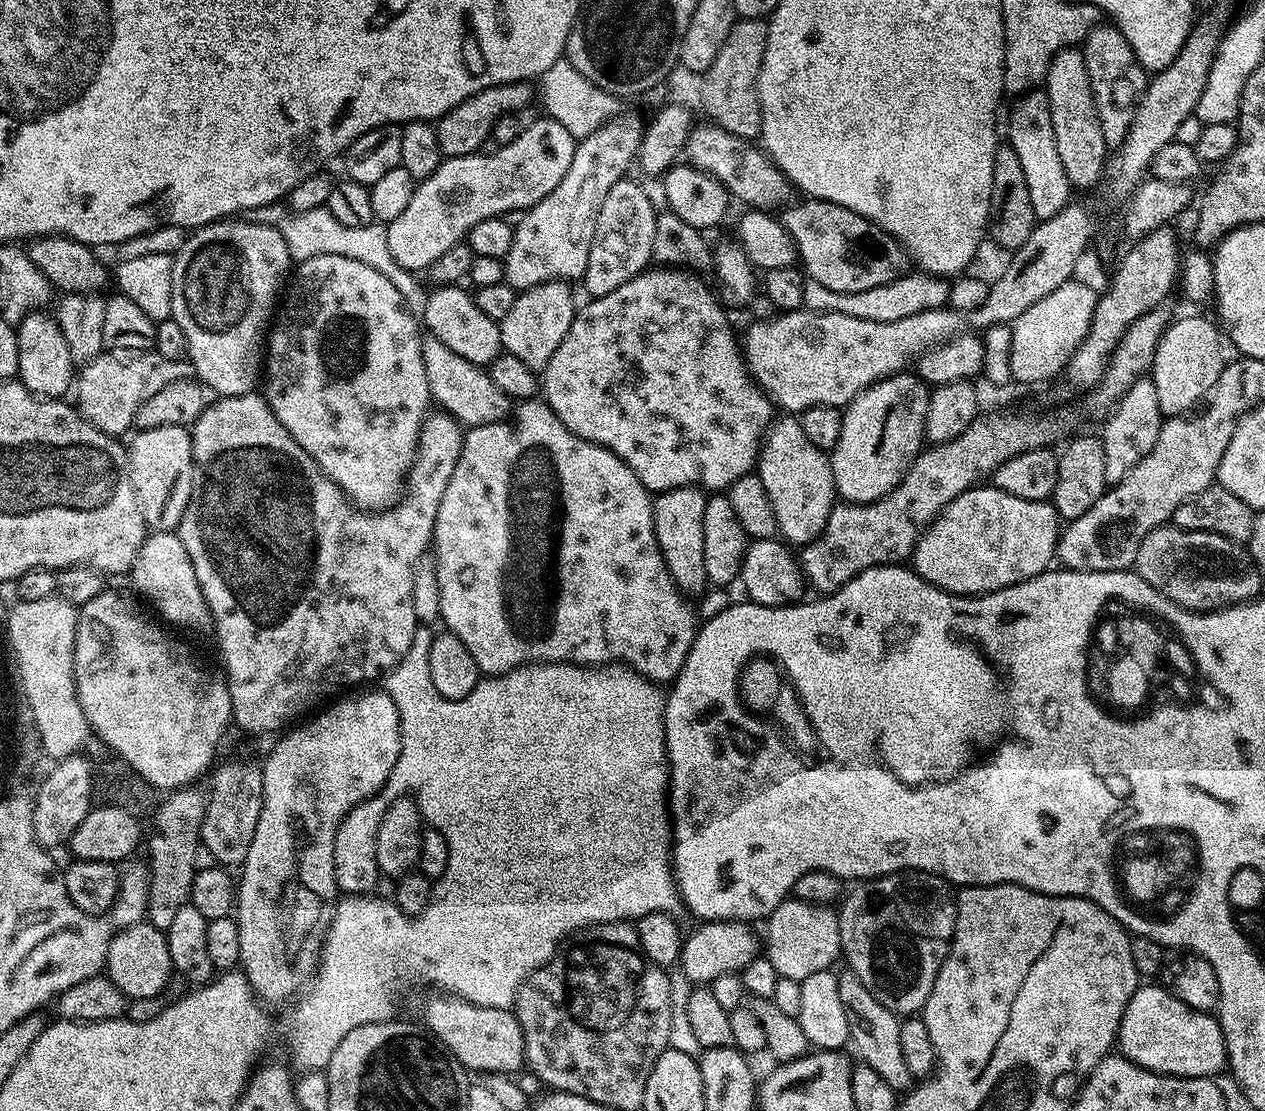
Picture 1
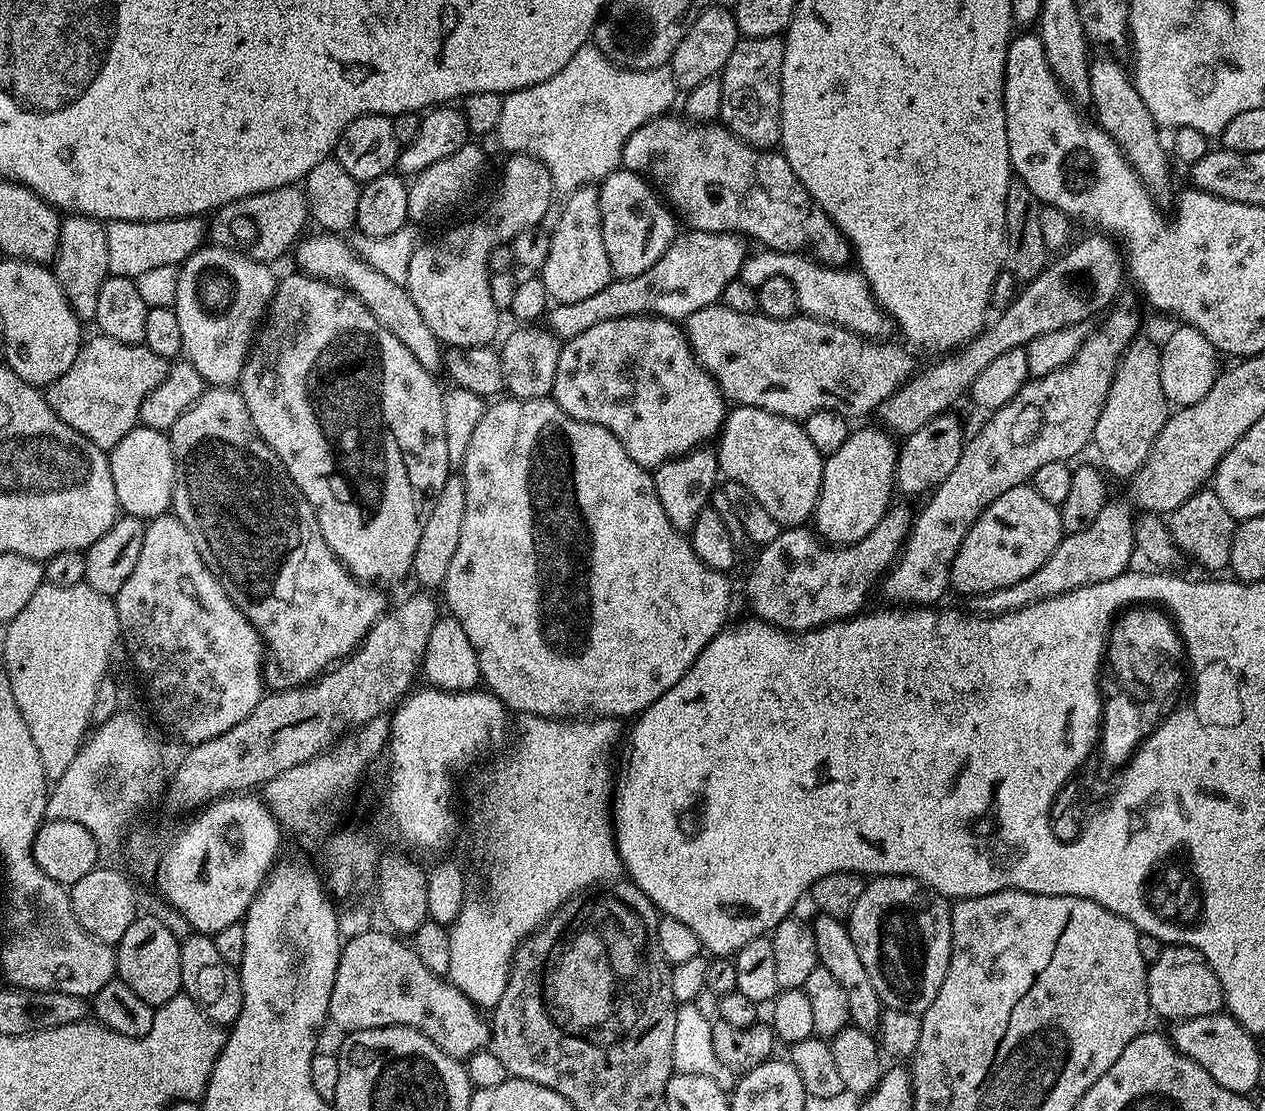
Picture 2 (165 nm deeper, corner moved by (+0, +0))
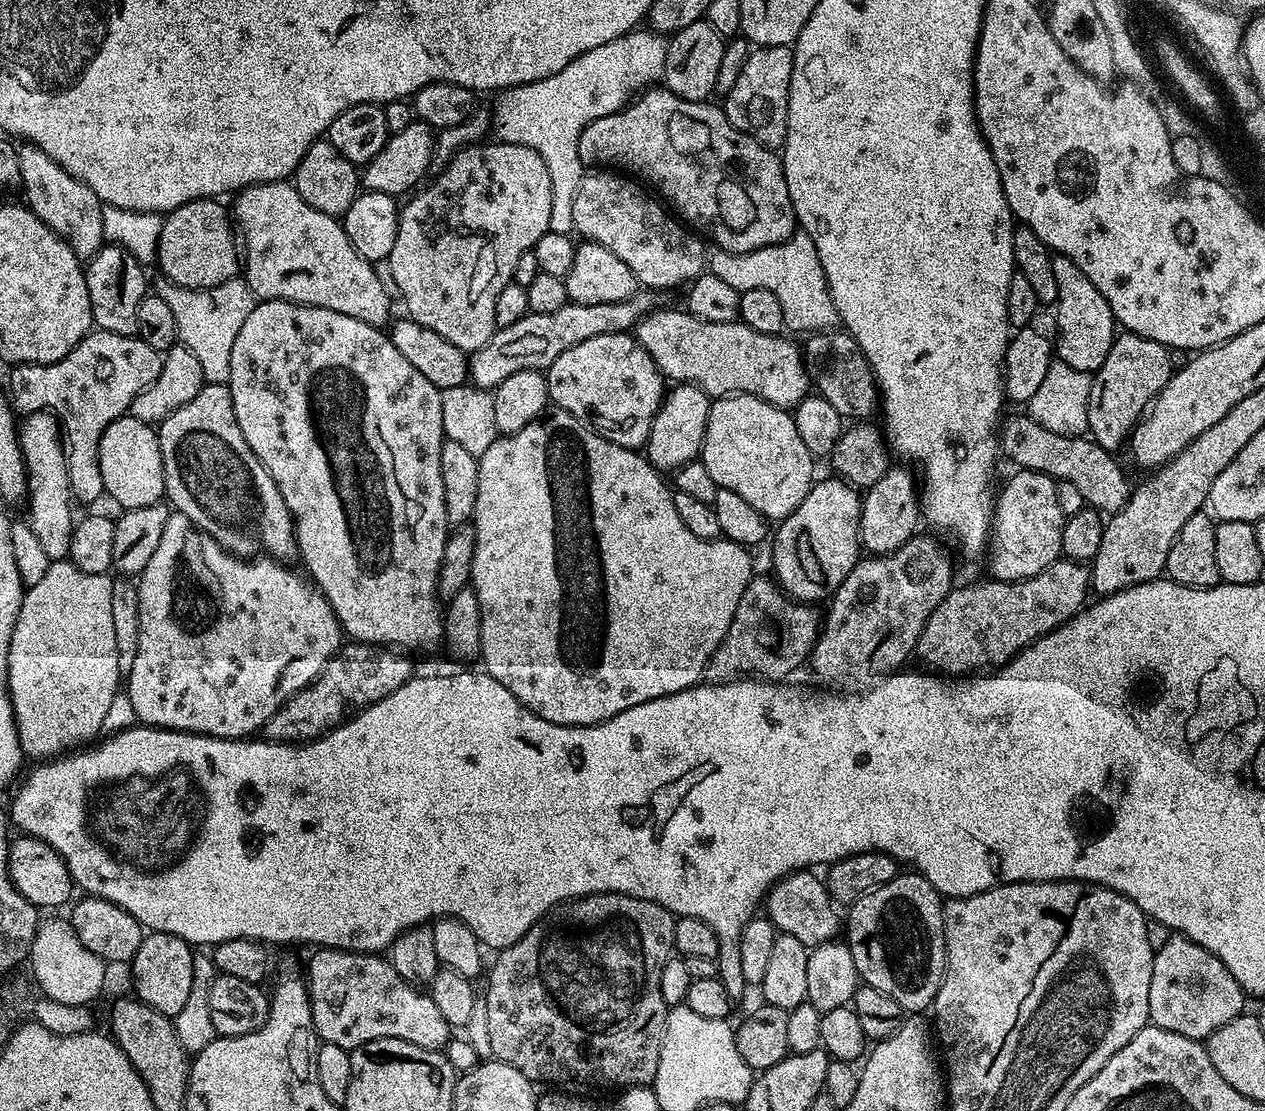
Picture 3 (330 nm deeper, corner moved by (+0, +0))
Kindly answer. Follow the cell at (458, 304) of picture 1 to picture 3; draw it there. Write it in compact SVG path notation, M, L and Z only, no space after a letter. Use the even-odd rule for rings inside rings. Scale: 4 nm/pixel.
M477 142L463 148L441 172L403 201L398 238L394 238L394 250L390 250L386 261L386 267L392 271L391 283L394 288L396 283L408 307L407 315L469 354L484 348L497 331L494 306L498 294L512 283L518 258L535 249L538 240L548 232L550 222L552 195L546 162L521 144L488 143Z

